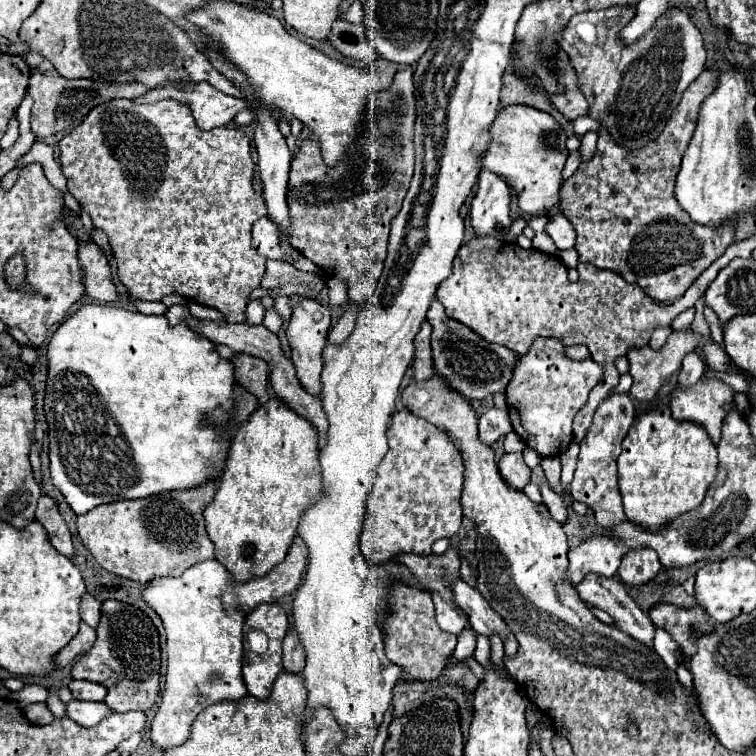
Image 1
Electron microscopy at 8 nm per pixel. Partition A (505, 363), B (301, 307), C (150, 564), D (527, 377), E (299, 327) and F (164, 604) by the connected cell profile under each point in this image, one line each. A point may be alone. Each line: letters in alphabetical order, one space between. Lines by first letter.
A
B E
C
D
F

